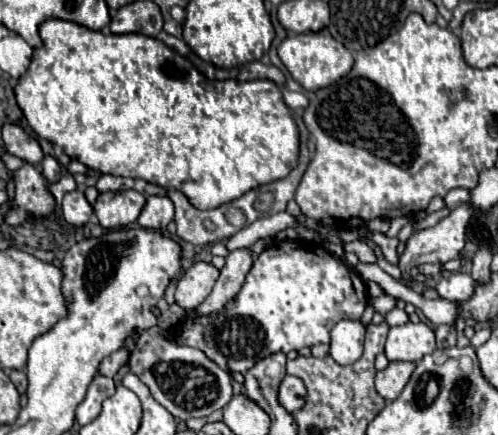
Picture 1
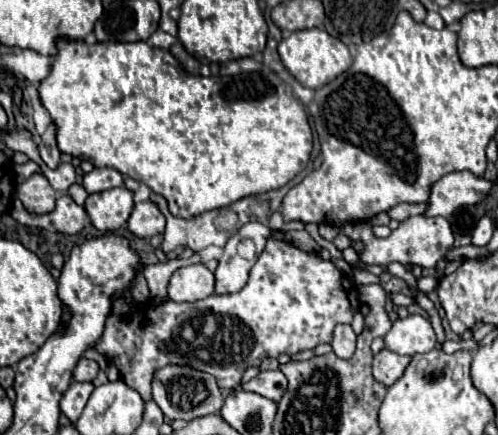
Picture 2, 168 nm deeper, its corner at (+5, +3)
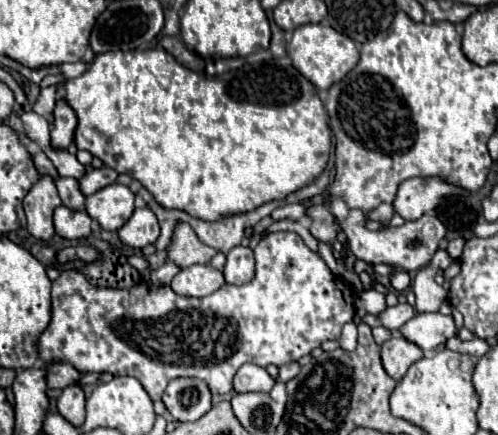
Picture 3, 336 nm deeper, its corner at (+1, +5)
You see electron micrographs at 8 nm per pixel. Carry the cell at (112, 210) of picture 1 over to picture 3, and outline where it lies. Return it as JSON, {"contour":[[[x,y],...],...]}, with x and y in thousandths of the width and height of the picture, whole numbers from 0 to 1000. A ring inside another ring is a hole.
{"contour":[[[223,421],[207,430],[203,439],[175,453],[171,476],[175,490],[211,526],[211,531],[235,531],[243,526],[255,503],[263,499],[271,471],[271,448],[259,439],[259,430]]]}

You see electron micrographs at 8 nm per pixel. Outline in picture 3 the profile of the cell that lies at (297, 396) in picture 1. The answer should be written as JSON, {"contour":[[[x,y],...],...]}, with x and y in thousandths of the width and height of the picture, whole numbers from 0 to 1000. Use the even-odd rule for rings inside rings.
{"contour":[[[492,834],[480,844],[468,871],[472,903],[500,903],[500,899],[544,899],[552,871],[528,848],[508,834]]]}

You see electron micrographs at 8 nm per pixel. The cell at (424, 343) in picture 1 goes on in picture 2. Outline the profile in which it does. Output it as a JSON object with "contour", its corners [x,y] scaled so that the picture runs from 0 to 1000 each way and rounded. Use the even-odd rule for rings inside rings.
{"contour":[[[845,724],[797,733],[773,770],[773,802],[821,821],[833,811],[857,811],[873,798],[873,789],[878,775],[865,752],[865,738]]]}

